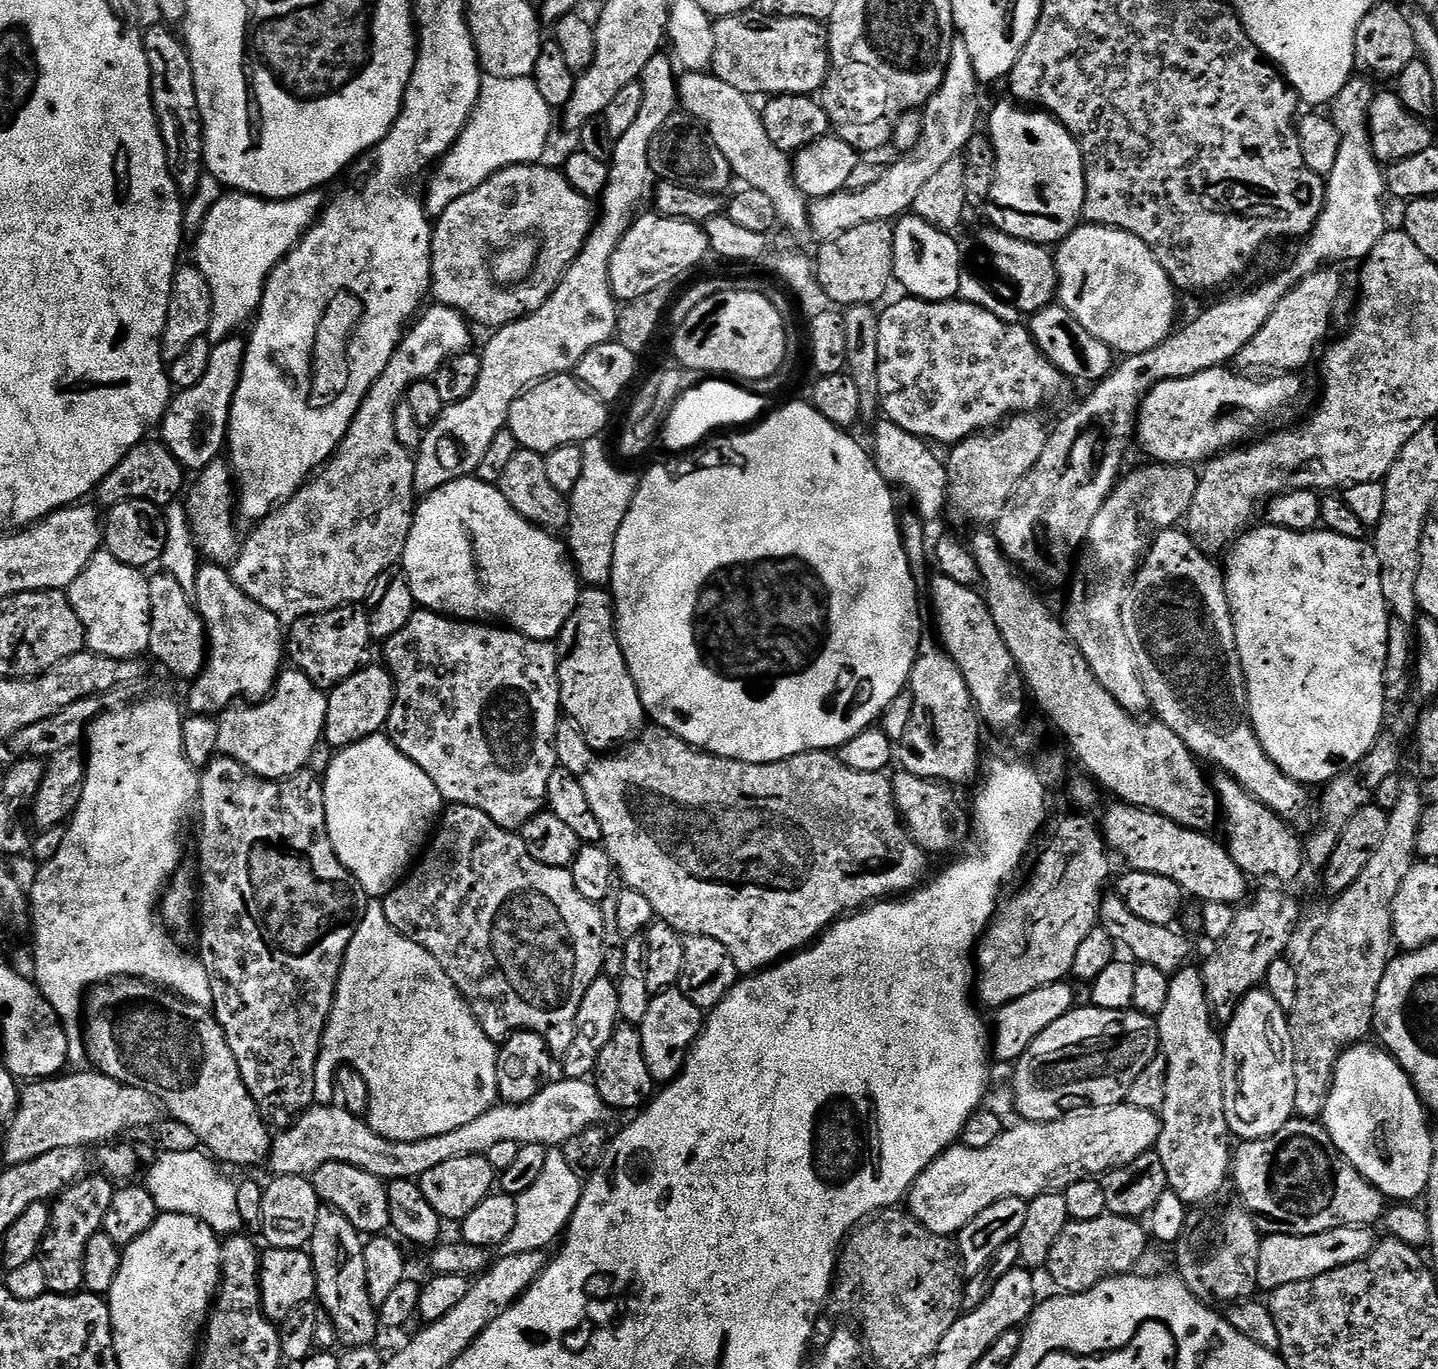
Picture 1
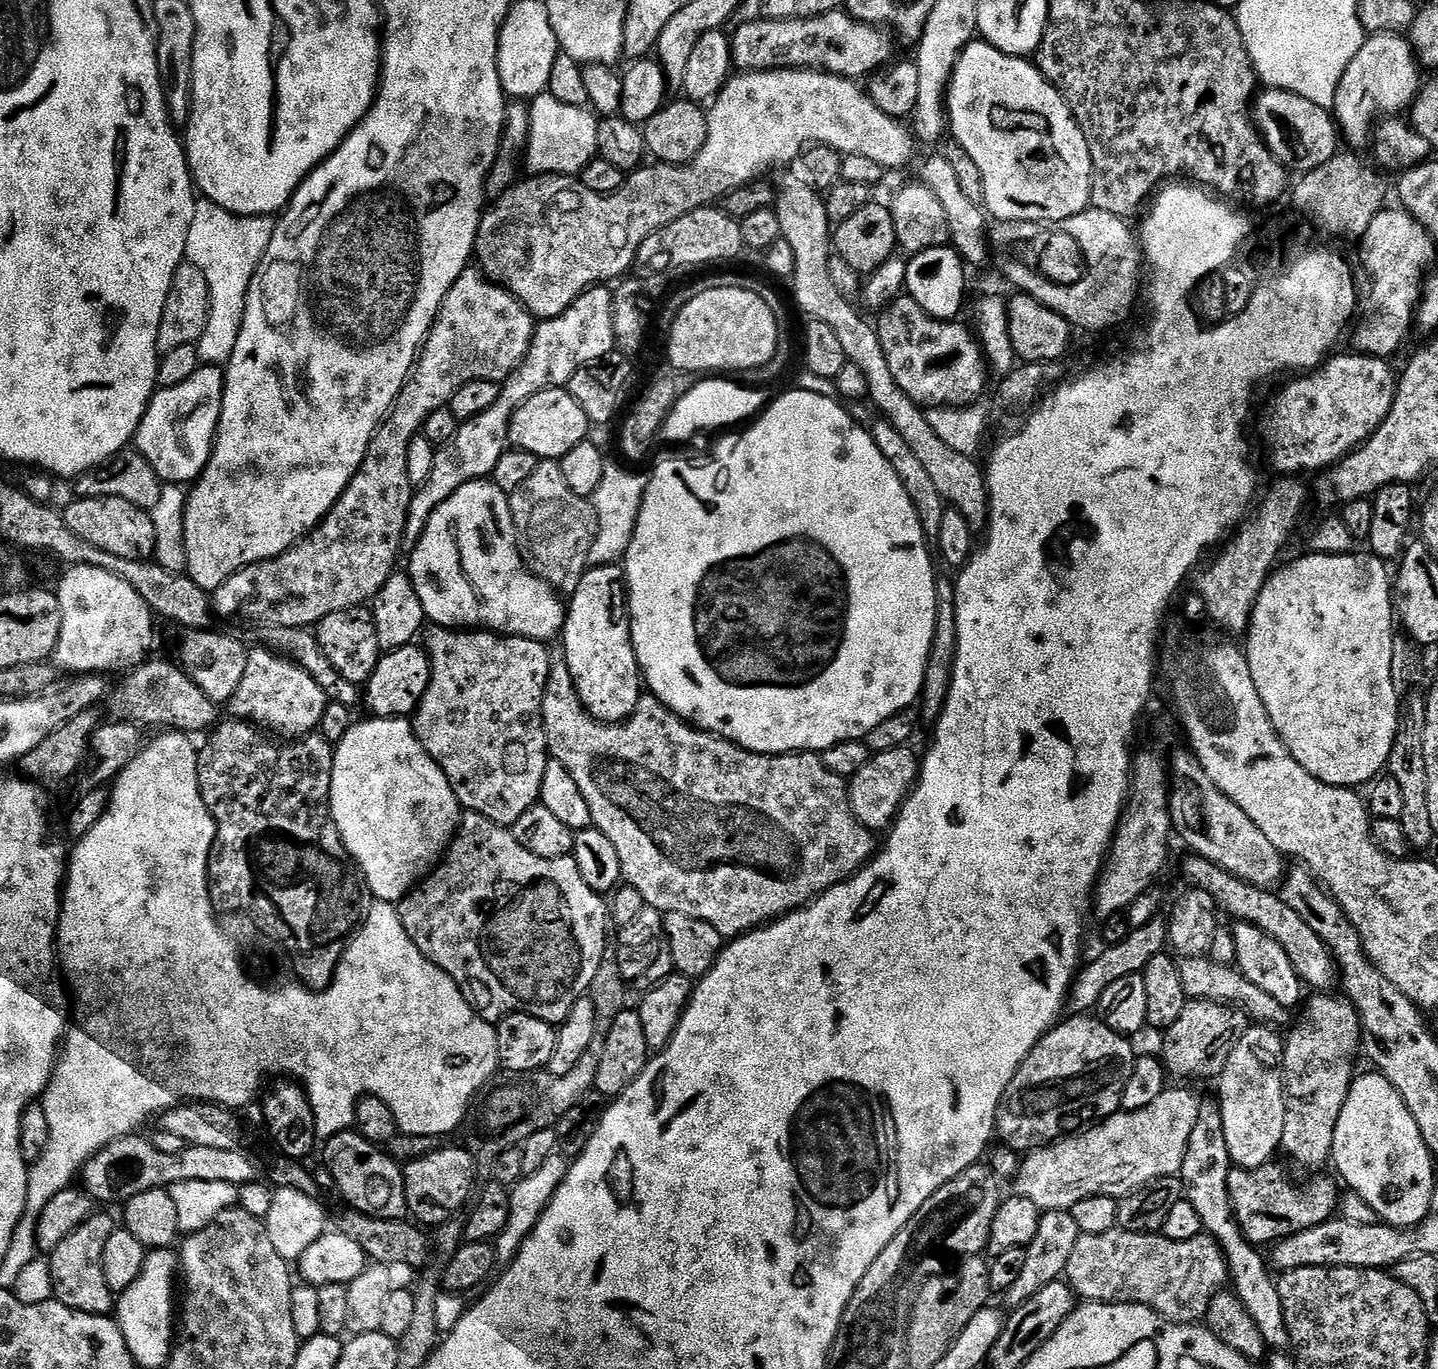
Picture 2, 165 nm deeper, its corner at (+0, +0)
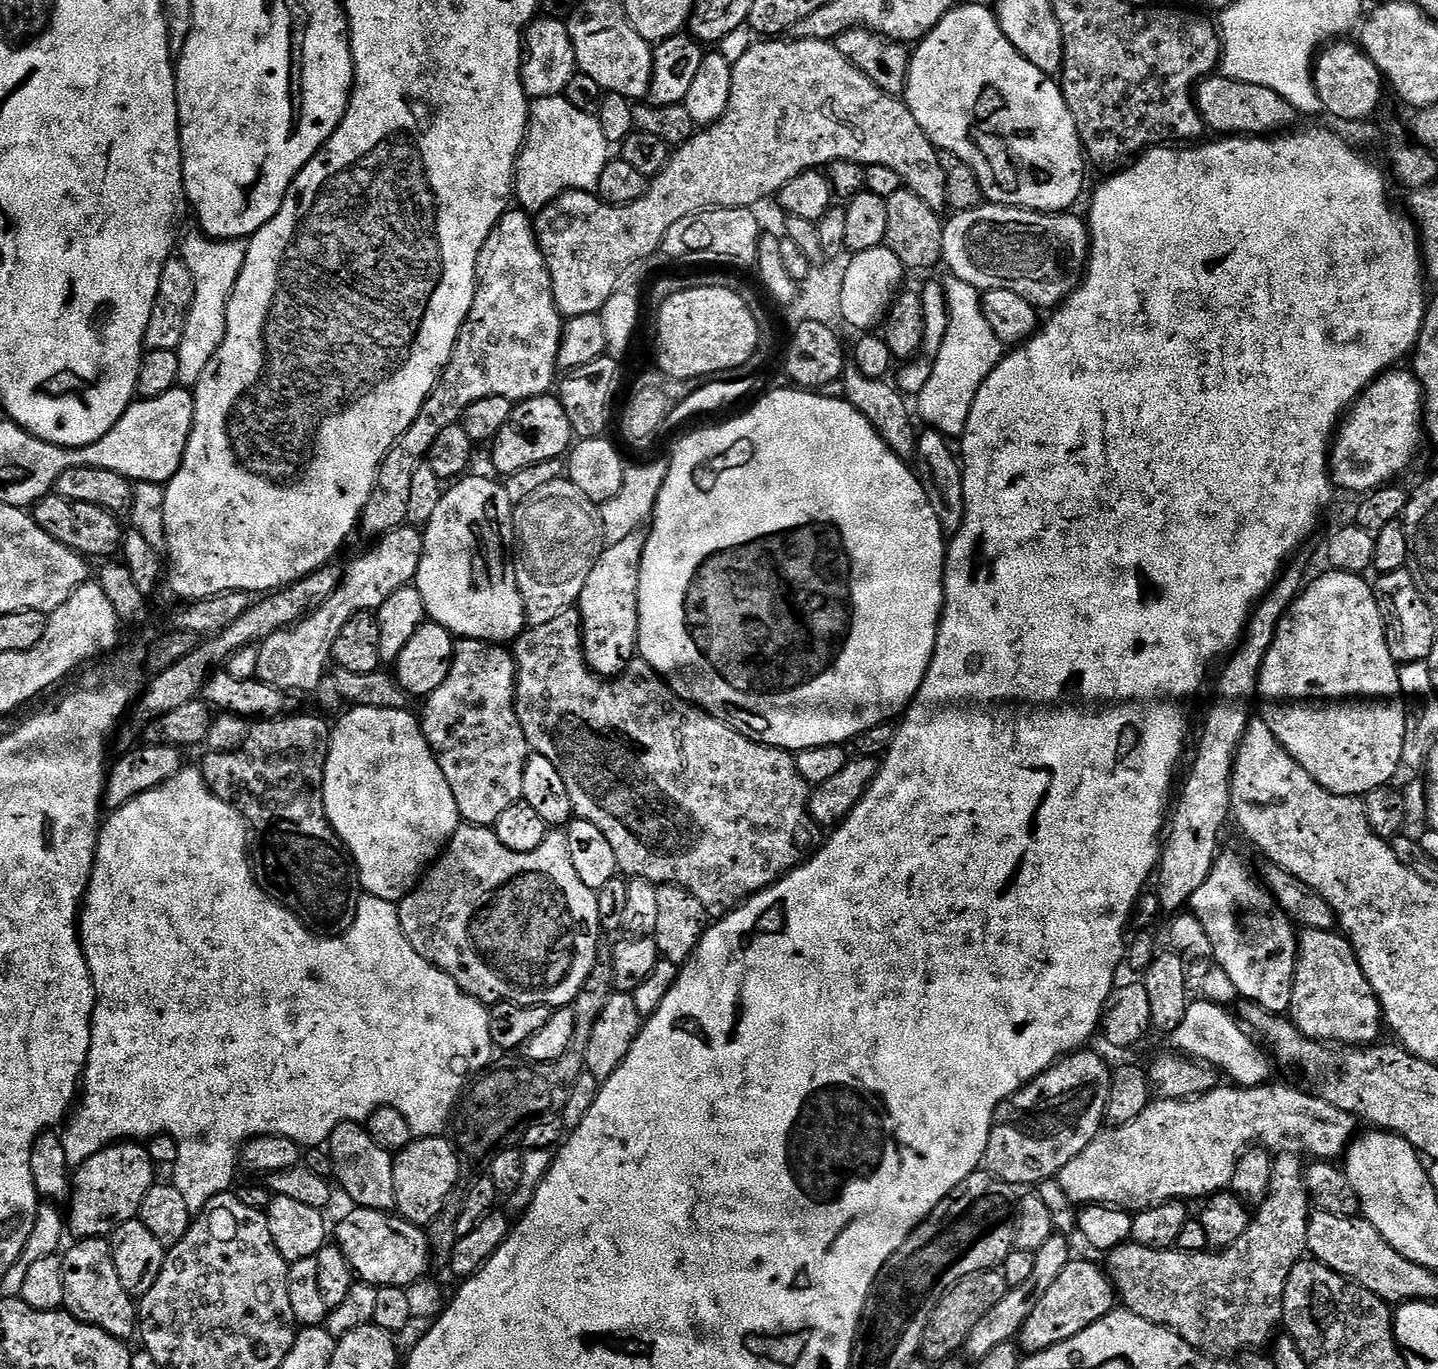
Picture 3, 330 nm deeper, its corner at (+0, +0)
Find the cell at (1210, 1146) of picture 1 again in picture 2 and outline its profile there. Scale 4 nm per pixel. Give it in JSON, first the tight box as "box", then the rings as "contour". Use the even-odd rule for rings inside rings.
{"box":[1178,1103,1292,1350],"contour":[[[1205,1103],[1200,1109],[1198,1122],[1194,1122],[1194,1130],[1190,1130],[1190,1140],[1178,1173],[1184,1182],[1185,1197],[1190,1206],[1198,1210],[1198,1218],[1202,1218],[1204,1232],[1214,1237],[1220,1249],[1224,1251],[1231,1287],[1242,1306],[1246,1306],[1246,1310],[1254,1318],[1269,1349],[1288,1350],[1292,1347],[1292,1339],[1290,1330],[1286,1330],[1286,1314],[1282,1314],[1278,1283],[1274,1276],[1272,1280],[1273,1269],[1265,1253],[1263,1256],[1260,1253],[1263,1251],[1257,1245],[1248,1242],[1235,1214],[1232,1213],[1232,1199],[1228,1193],[1228,1170],[1231,1167],[1233,1162],[1226,1150],[1226,1134],[1222,1130],[1220,1109],[1215,1103]]]}

